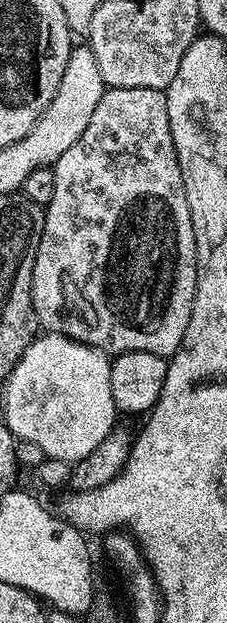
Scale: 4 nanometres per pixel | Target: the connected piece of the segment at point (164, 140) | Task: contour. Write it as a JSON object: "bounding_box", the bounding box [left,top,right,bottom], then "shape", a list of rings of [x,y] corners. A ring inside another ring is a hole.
{"bounding_box":[33,88,197,358],"shape":[[[107,88],[93,118],[85,128],[85,134],[57,158],[53,198],[45,206],[43,233],[33,266],[33,310],[40,325],[47,332],[60,332],[71,340],[92,344],[108,354],[145,350],[164,358],[175,355],[185,338],[185,326],[189,326],[189,314],[193,310],[193,294],[197,290],[197,250],[193,238],[193,222],[189,202],[185,198],[185,186],[181,182],[181,166],[177,162],[177,150],[173,146],[173,134],[169,126],[167,97],[158,88]]]}

